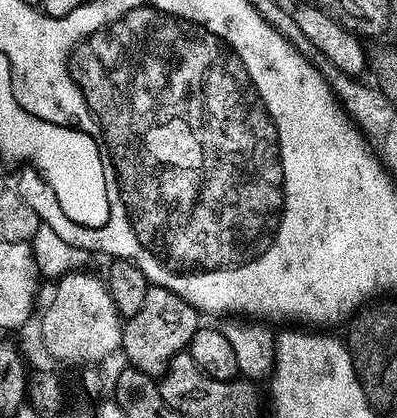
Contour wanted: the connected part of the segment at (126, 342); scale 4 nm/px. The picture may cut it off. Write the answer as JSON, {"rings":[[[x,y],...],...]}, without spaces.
{"rings":[[[150,286],[142,310],[123,321],[124,333],[120,339],[122,356],[133,368],[142,370],[146,375],[156,378],[167,368],[174,354],[185,351],[194,338],[196,329],[202,324],[201,313],[193,304],[187,304],[178,294],[165,288]]]}

